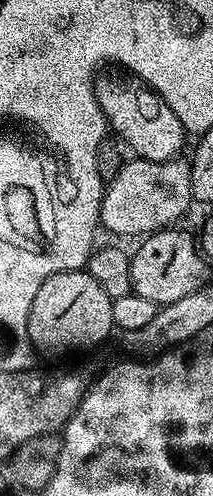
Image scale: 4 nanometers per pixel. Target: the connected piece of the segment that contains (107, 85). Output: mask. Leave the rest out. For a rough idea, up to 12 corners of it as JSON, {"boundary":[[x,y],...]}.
{"boundary":[[123,70],[97,75],[109,127],[141,160],[174,160],[186,129]]}

